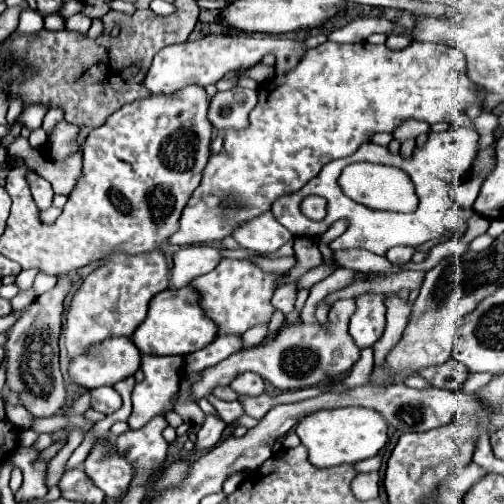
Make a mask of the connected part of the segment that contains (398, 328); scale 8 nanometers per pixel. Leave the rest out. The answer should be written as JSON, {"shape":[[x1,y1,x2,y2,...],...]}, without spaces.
{"shape":[[392,293,386,299,386,327,382,337,372,345,374,349,374,367,384,367,388,353,396,347,396,343,402,339,402,333,410,321,412,303,402,299,398,293]]}

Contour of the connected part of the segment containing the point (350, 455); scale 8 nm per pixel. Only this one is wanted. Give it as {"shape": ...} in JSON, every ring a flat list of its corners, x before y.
{"shape":[[344,407,344,409,320,409,318,413,306,415,296,427,296,435,308,449,308,461,320,469,336,467,344,463,358,463,374,457,388,441,388,425,384,417,372,409,364,407]]}

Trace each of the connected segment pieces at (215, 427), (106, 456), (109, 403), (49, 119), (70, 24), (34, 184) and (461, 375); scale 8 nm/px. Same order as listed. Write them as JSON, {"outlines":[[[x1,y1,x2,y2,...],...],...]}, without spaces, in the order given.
{"outlines":[[[216,413,206,415,206,421,202,423,200,431,196,433,196,435,198,435,196,451,204,451,204,449,208,451,208,449,212,449,212,447,220,441,224,427,226,427,226,423,224,423]],[[106,437,98,441,88,459,84,461,88,477,106,493,108,499,118,499,126,493,128,483,132,481,132,467,126,467,126,461,112,451]],[[98,387,90,391,90,407,104,415,112,415,122,407,122,399,114,387]],[[52,107,52,109,48,111,48,115,44,117,42,127,46,129,46,133,50,133,50,131,52,131,52,127,54,127,58,121,62,121,62,119,64,119,64,111,62,111,60,107]],[[82,13,72,15,72,17,64,19,64,21,66,21,66,29,68,31,80,31,80,33,86,33,90,29,90,25,92,25,92,19,82,15]],[[34,171,28,173,28,181,30,181,30,191,32,191,32,197,34,197,38,209,52,207,52,197,54,197,52,185,46,179,42,179,38,173,34,173]],[[448,359,446,363,442,365,436,365,436,367,426,367,426,369,420,369,418,371,432,387,438,387,438,389,450,389,450,391,456,391,456,389,462,389,466,379,468,379,468,369,456,361,456,359]]]}

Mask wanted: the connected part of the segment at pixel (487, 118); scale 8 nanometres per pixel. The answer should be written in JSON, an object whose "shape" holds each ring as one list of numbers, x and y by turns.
{"shape":[[482,113,480,117,474,119,476,123,476,129,480,131,480,141,478,141,478,151,482,151,484,147,492,145,494,139,492,139,492,131,498,127,498,115,494,113]]}

